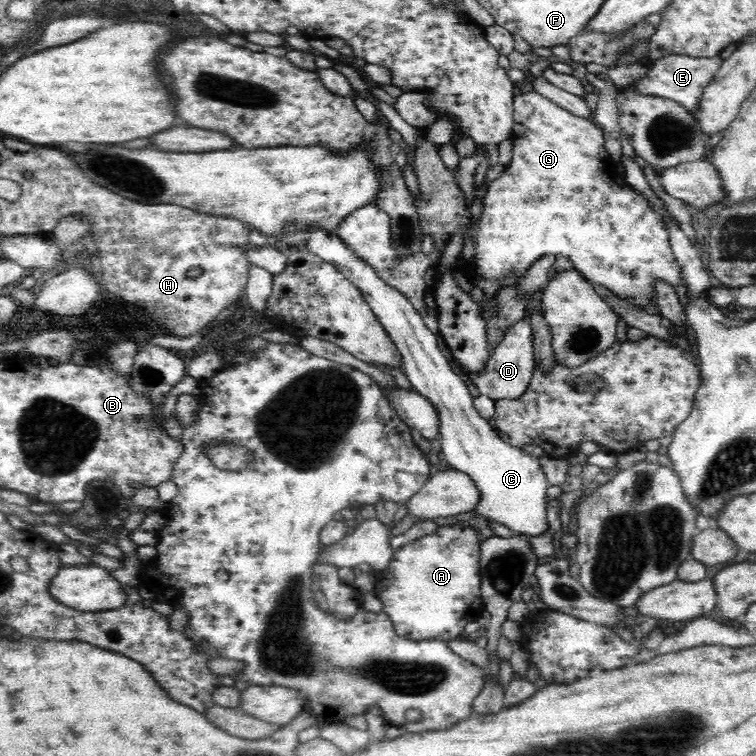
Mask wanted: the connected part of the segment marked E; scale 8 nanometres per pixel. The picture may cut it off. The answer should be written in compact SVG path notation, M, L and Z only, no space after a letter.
M670 53L668 56L651 60L651 67L648 73L638 79L634 86L638 94L644 96L661 96L674 100L678 104L685 106L690 112L695 113L702 93L714 80L724 59L718 56L710 58L692 57L682 55L682 53Z

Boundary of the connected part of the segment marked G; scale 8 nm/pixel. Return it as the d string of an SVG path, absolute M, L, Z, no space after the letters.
M536 91L516 93L514 95L513 113L514 126L511 138L513 142L512 160L504 168L501 176L491 182L483 196L483 208L477 222L477 235L475 236L474 261L475 266L477 266L475 276L479 276L479 278L483 278L484 280L500 280L506 274L524 276L526 271L532 266L533 261L546 256L546 254L555 256L562 254L562 256L567 256L572 260L574 269L580 271L586 279L593 280L594 283L606 287L614 295L627 301L630 306L644 312L657 311L654 281L656 279L664 279L664 281L675 288L680 283L680 278L682 278L681 268L671 249L669 234L667 234L667 230L665 229L663 218L652 210L650 203L643 196L640 196L623 181L621 171L618 170L618 166L613 165L610 154L604 149L604 141L607 136L604 134L601 126L594 120L572 114L572 112L562 108L552 99L546 98Z

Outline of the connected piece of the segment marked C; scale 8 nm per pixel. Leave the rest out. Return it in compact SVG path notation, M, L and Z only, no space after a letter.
M312 229L306 244L312 254L333 264L364 295L364 301L398 348L404 364L402 371L412 389L419 391L437 407L439 433L442 436L441 451L447 464L470 475L480 491L475 513L504 524L514 533L530 535L530 538L542 535L548 528L545 499L549 483L540 460L520 447L511 445L496 431L490 420L480 416L473 405L475 398L452 365L439 336L425 326L423 317L408 298L396 288L385 284L372 265L358 257L346 243L342 243L336 231Z

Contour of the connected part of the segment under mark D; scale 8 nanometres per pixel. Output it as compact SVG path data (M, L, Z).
M518 320L518 323L506 332L499 346L491 352L490 359L486 360L486 367L479 373L466 374L481 395L486 395L495 402L500 399L518 398L526 392L536 366L532 334L533 329L528 320Z

